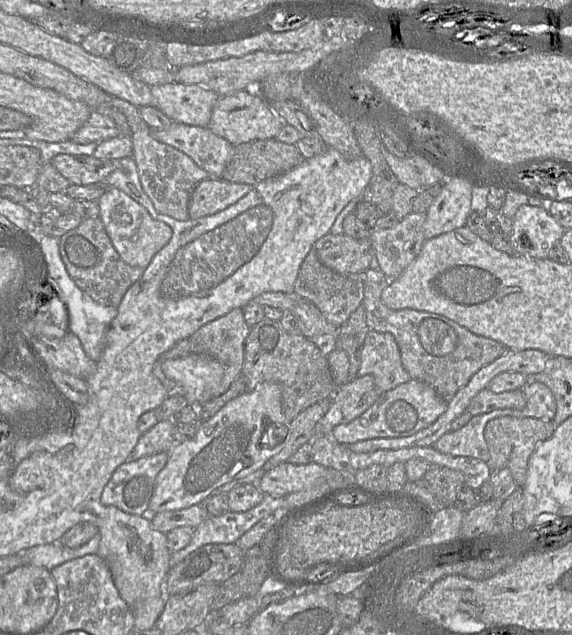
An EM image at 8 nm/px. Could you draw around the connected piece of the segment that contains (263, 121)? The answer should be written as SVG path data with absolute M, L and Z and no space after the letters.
M242 90L220 96L214 105L208 128L233 146L255 140L272 139L286 125L285 119L274 112L271 105L253 90Z

